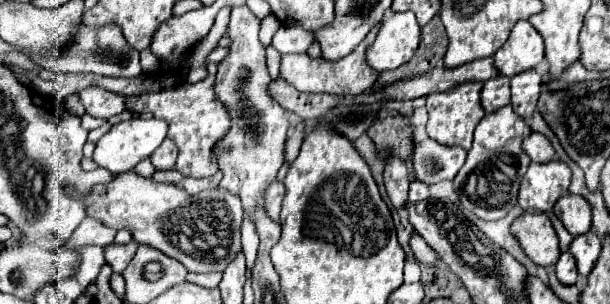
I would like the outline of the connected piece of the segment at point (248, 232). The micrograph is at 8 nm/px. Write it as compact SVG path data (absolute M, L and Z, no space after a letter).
M244 218L242 222L242 248L244 248L244 254L246 254L246 268L250 270L256 262L256 250L258 250L258 236L256 236L256 228L254 224Z

